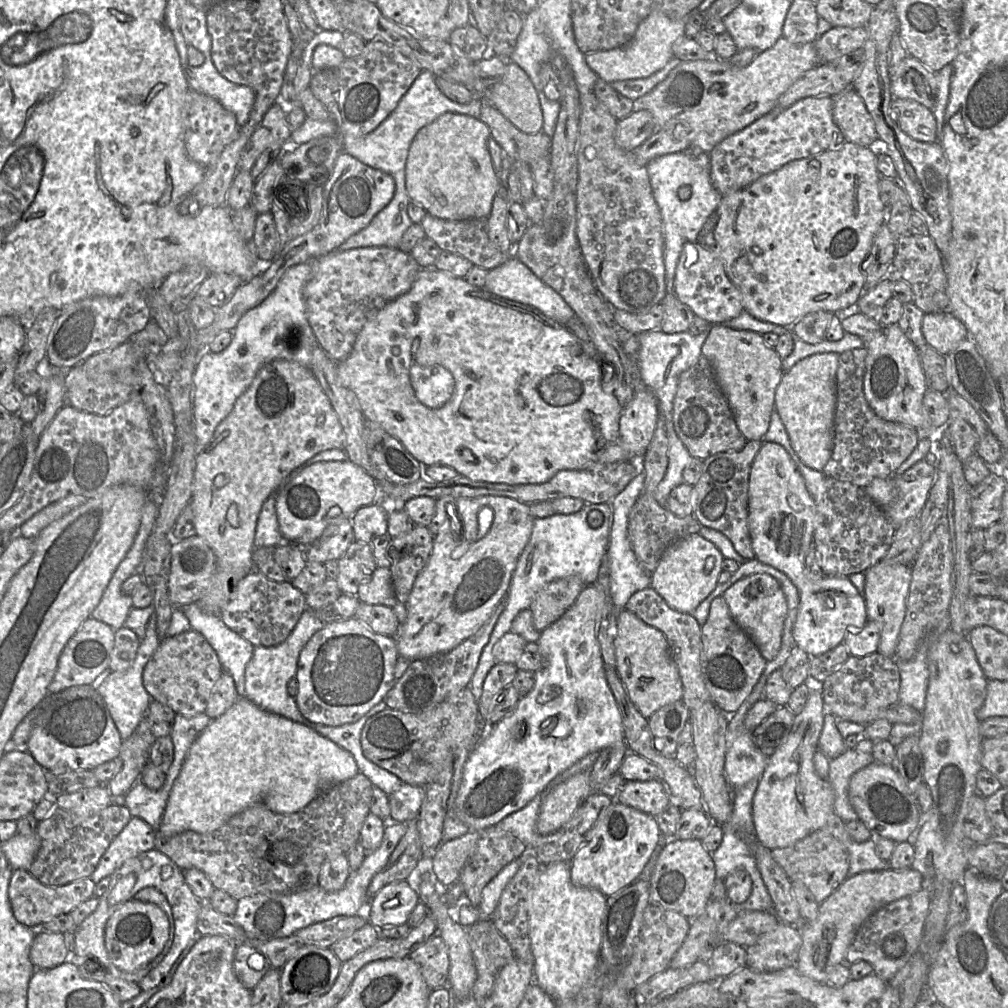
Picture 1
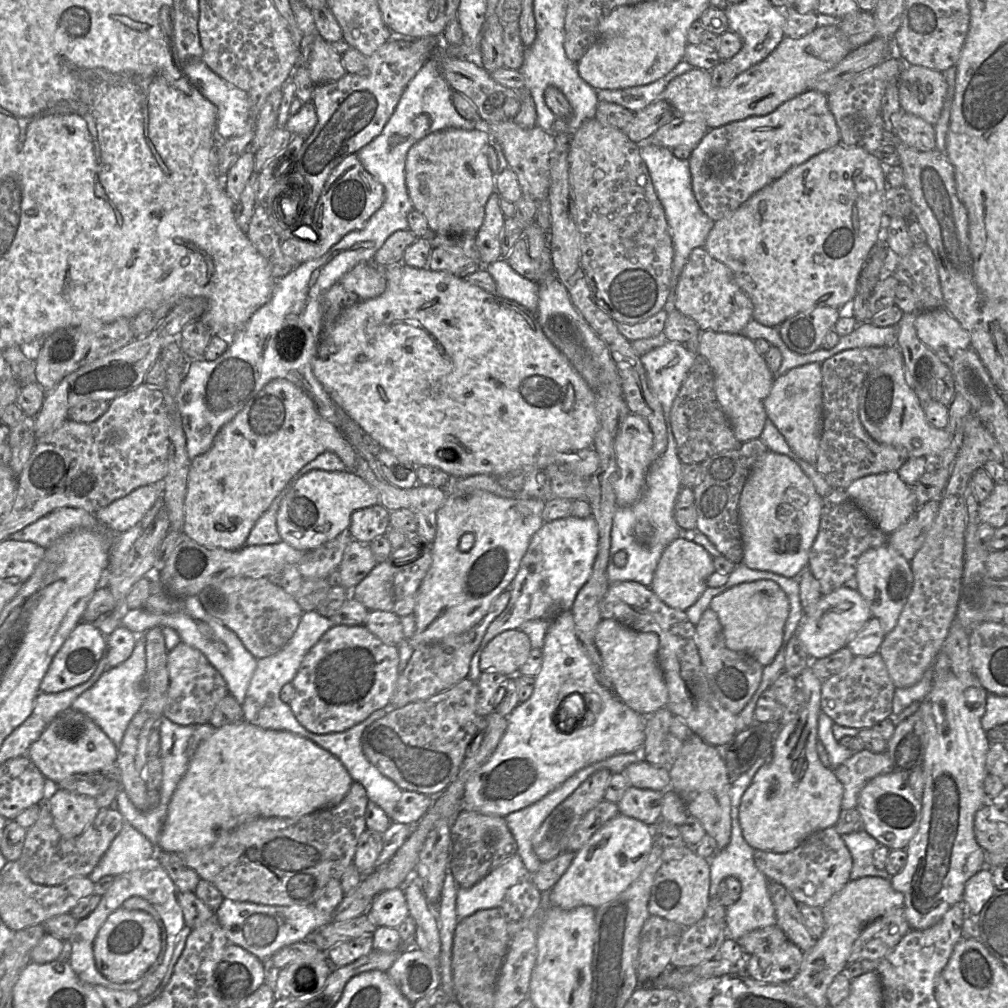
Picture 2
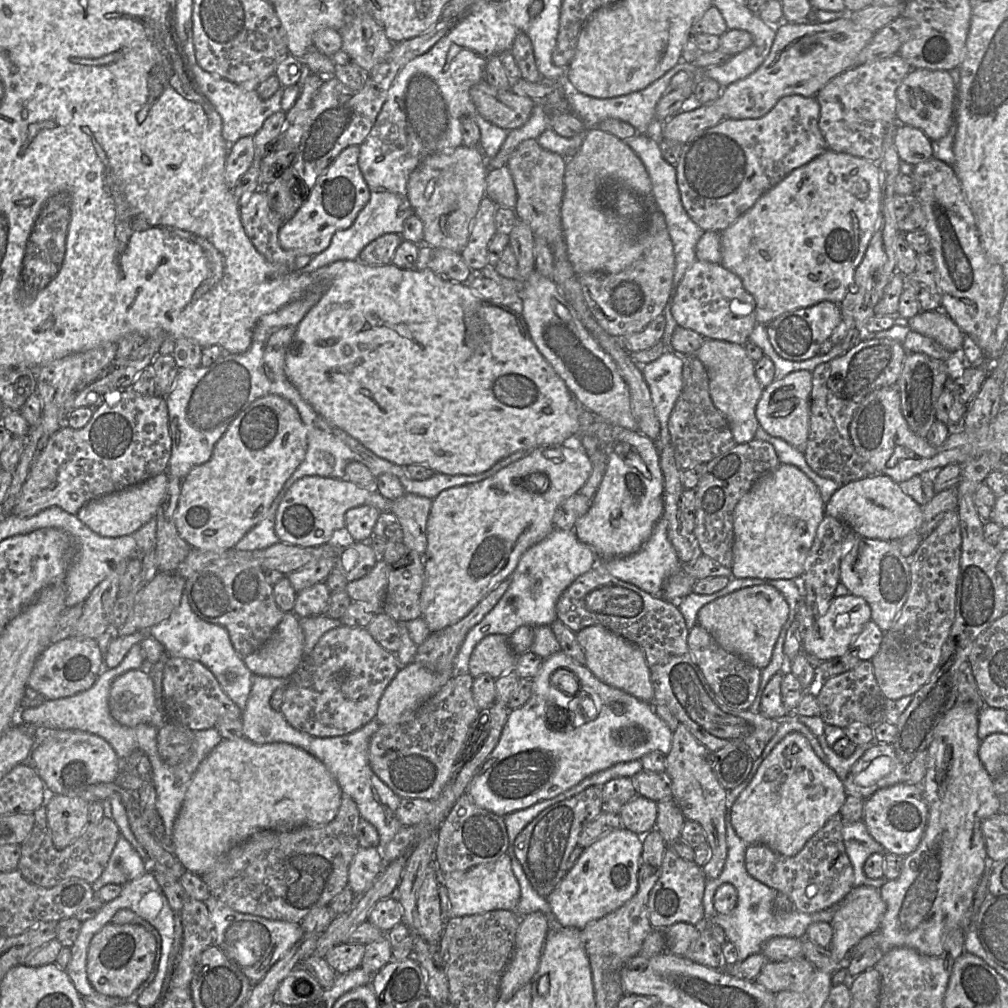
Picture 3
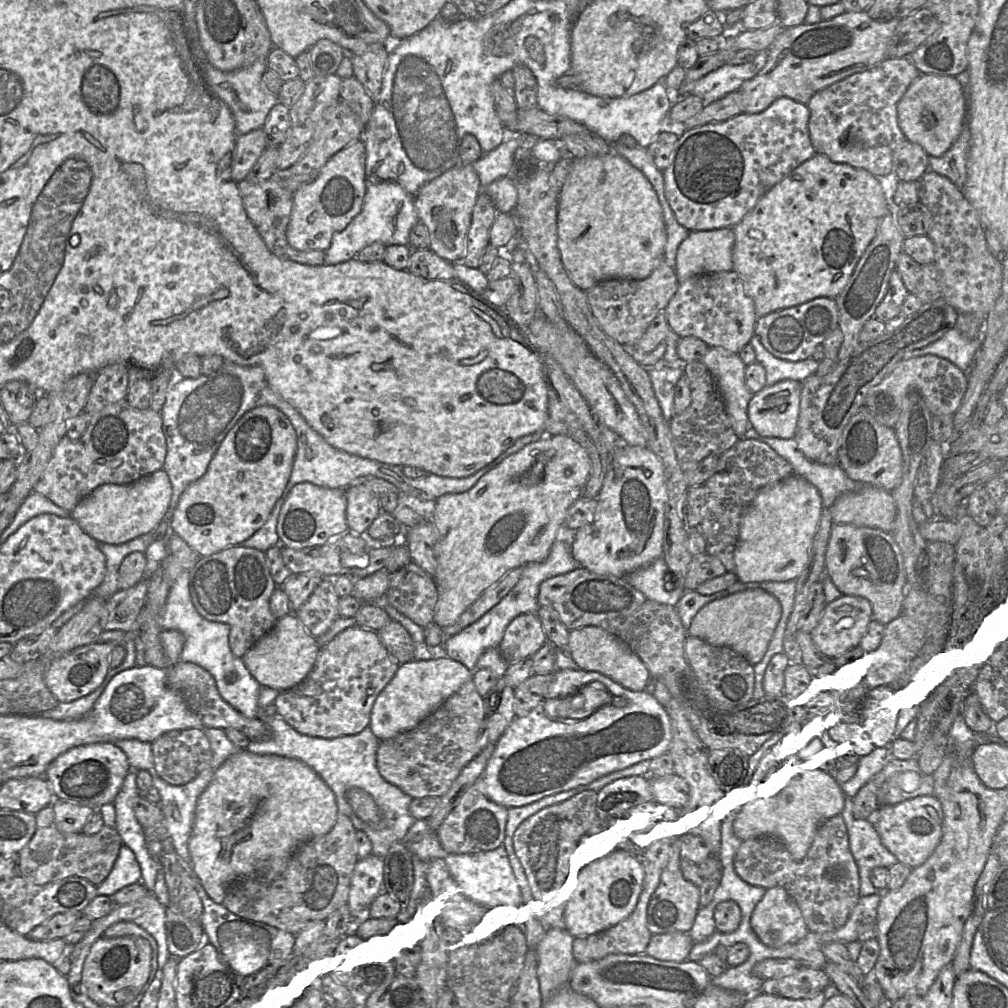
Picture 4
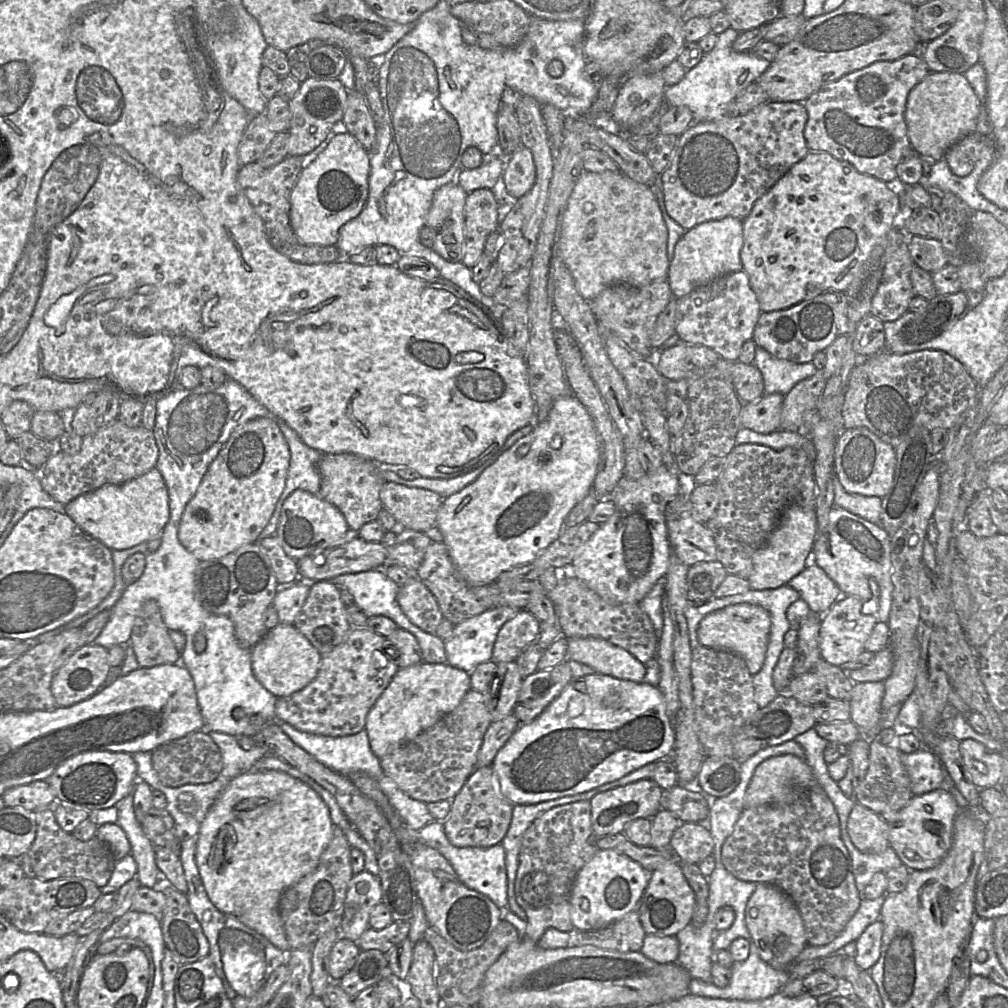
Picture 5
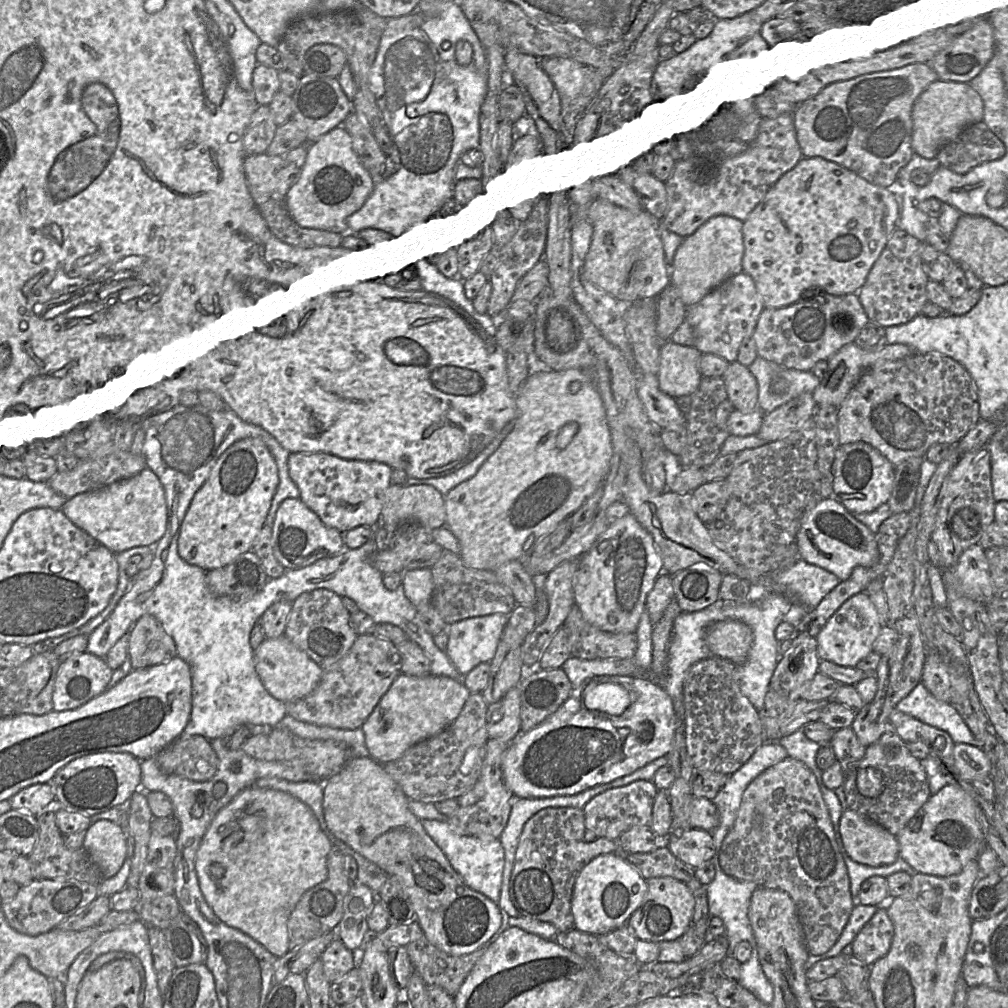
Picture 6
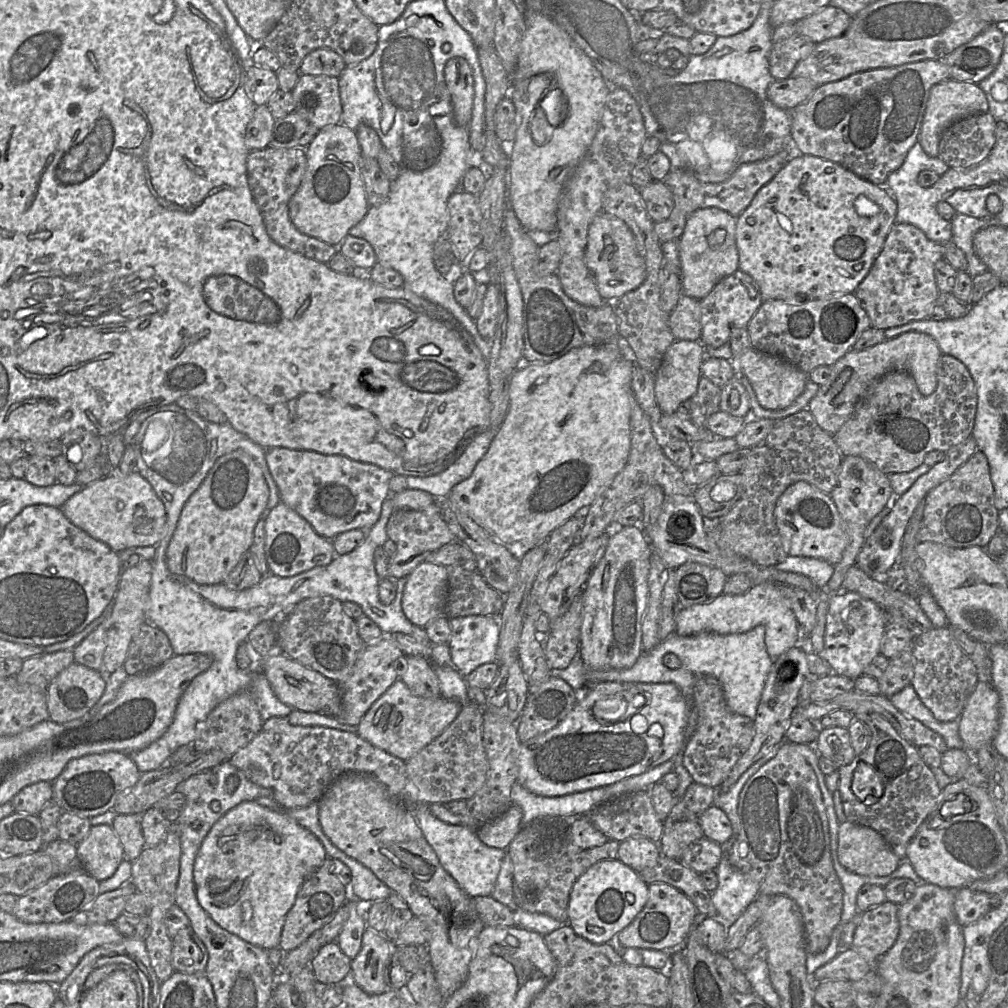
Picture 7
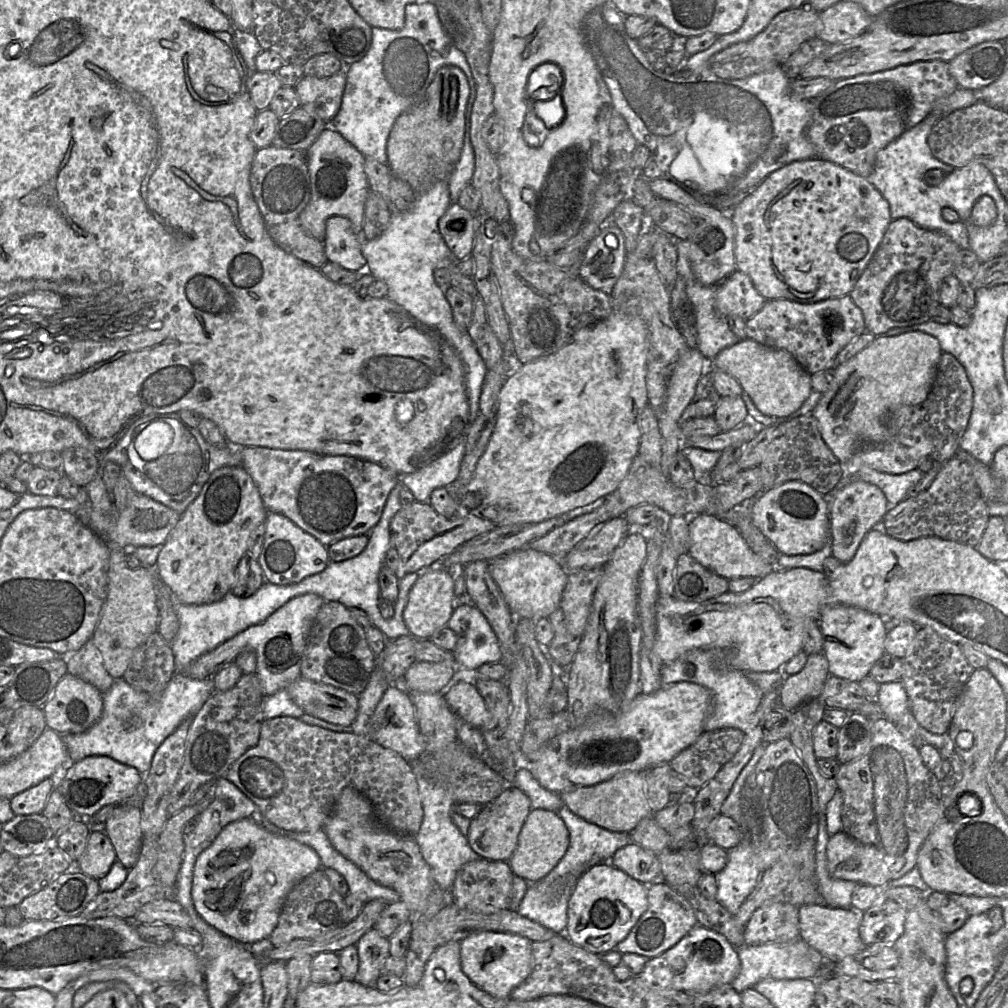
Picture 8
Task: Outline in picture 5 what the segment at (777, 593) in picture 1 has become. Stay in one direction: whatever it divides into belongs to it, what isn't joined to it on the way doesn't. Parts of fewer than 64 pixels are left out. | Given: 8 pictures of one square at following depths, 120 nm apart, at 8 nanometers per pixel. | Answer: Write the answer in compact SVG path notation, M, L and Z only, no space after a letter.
M751 604L730 605L706 615L697 628L697 638L701 646L727 650L739 655L750 674L757 673L764 662L769 640L771 619L761 606Z

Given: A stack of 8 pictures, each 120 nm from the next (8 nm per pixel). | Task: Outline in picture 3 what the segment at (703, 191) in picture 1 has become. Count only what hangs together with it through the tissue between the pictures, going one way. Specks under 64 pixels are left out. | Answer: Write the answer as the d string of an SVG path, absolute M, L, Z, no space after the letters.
M655 132L648 134L636 133L633 137L623 141L636 153L646 169L646 172L651 181L652 195L655 205L664 215L667 230L673 244L675 263L673 284L670 296L662 313L665 317L665 329L661 341L663 342L666 351L671 349L670 342L672 334L677 326L677 323L671 314L671 305L675 296L675 290L679 282L681 281L686 269L696 260L695 247L699 238L704 233L704 230L702 230L697 224L693 222L693 220L689 217L689 215L683 208L676 181L675 166L666 162L662 157L658 144L658 136L655 134Z

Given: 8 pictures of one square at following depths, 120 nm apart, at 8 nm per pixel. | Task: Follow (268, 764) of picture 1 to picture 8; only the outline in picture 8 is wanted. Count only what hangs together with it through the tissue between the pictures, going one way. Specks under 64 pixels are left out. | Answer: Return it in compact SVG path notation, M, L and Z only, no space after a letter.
M253 818L227 824L209 847L197 857L193 870L191 897L198 914L212 927L233 940L250 945L269 938L289 892L302 879L322 867L317 852L289 837L273 834Z

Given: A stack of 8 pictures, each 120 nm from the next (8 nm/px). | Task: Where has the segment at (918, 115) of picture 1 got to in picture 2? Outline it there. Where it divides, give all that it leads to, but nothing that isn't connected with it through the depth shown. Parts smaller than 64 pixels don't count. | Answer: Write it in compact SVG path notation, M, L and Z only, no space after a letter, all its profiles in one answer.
M902 109L894 113L891 120L893 133L907 146L923 152L935 148L935 133L932 124Z

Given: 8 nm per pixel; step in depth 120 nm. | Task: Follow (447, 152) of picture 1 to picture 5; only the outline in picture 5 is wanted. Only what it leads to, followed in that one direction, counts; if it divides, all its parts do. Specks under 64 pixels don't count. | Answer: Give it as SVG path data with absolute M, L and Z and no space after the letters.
M453 181L438 188L426 218L434 232L432 249L449 262L461 262L464 243L464 206L467 192Z

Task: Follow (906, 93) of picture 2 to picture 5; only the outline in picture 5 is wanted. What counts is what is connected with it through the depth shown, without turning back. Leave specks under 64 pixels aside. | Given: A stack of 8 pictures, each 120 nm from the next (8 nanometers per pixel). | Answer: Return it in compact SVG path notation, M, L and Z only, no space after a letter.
M931 72L909 92L904 119L912 149L923 159L938 161L964 136L976 129L980 101L963 73Z

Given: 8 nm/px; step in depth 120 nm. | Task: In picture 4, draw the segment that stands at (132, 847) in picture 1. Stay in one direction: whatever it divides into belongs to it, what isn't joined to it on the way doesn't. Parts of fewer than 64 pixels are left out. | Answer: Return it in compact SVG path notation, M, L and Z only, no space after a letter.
M123 844L109 875L96 886L97 896L111 896L118 890L140 881L141 871L135 855Z

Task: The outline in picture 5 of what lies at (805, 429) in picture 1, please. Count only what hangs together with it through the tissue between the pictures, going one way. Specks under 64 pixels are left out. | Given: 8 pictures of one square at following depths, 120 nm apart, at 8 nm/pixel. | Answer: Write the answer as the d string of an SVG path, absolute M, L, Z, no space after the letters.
M764 394L757 401L744 403L740 411L741 427L768 434L780 429L781 408L784 396Z

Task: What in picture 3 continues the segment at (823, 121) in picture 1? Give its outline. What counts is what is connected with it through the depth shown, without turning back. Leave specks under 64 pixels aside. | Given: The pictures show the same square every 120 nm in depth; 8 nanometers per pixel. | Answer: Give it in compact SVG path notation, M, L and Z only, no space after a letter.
M788 95L780 98L760 118L723 118L715 126L682 144L680 156L674 165L676 181L683 208L693 222L704 231L725 230L792 170L825 152L827 144L818 126L819 114L820 106L815 96Z

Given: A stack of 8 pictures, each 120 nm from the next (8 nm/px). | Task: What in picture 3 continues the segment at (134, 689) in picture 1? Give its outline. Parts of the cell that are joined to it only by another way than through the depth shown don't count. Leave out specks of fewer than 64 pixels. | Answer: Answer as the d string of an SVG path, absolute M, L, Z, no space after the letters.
M140 644L134 645L121 663L113 669L102 669L95 683L87 690L73 696L54 700L45 700L40 706L28 708L18 713L18 721L54 730L80 730L103 738L115 751L120 760L131 755L135 750L142 751L151 764L155 764L155 736L157 728L149 724L127 727L116 721L109 711L109 692L113 681L129 670L144 668L143 651Z

